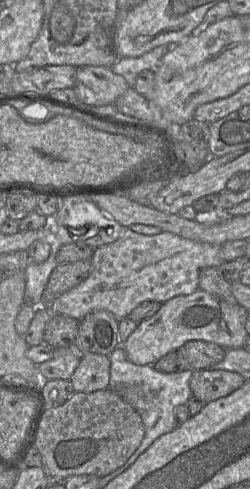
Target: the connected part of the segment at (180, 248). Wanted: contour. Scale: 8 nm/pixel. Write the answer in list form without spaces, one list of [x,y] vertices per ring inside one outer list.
[[[123,227],[116,241],[95,248],[89,276],[79,285],[55,299],[50,311],[52,314],[81,320],[90,312],[105,310],[120,320],[127,318],[132,310],[142,302],[154,301],[162,304],[180,295],[190,295],[198,289],[199,273],[203,268],[218,268],[223,263],[220,246],[186,239],[163,230],[156,235],[144,235]]]

